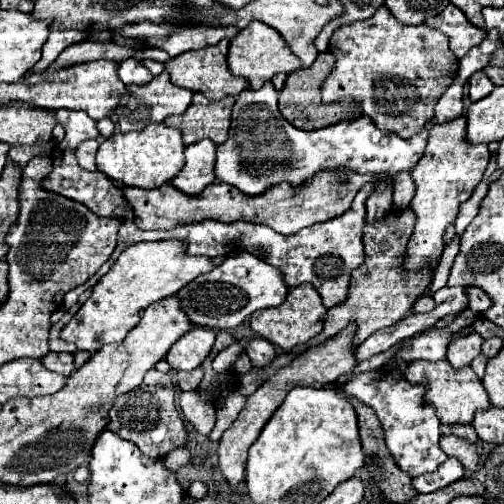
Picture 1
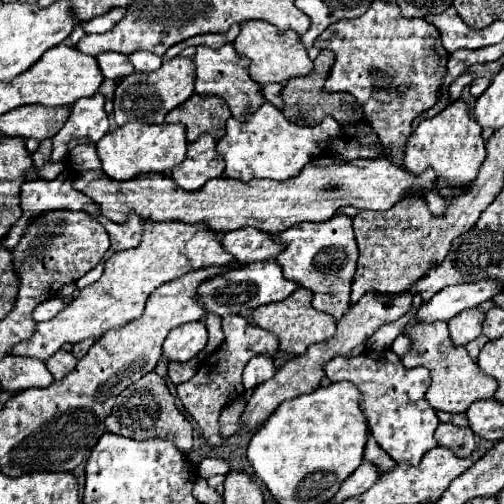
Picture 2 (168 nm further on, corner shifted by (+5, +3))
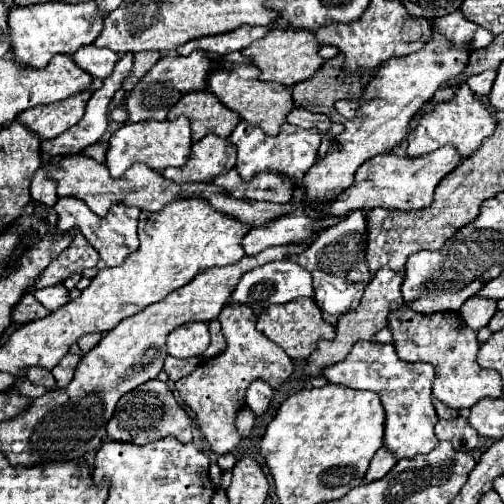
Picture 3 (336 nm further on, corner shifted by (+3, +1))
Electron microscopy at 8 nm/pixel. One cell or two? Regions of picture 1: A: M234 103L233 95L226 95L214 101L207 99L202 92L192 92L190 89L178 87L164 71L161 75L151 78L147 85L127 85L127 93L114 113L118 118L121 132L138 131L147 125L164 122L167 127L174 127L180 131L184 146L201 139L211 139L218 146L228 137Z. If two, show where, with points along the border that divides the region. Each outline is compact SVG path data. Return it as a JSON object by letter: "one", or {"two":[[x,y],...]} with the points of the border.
{"A":{"two":[[194,92],[188,106],[180,114],[169,115],[162,121]]}}

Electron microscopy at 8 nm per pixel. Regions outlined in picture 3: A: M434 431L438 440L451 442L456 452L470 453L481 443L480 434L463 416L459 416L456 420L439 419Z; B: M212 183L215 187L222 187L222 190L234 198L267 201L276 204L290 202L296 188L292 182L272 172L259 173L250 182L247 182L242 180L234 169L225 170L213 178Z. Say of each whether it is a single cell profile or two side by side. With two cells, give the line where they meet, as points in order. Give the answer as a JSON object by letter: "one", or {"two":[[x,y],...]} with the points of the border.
{"A":"one","B":"one"}

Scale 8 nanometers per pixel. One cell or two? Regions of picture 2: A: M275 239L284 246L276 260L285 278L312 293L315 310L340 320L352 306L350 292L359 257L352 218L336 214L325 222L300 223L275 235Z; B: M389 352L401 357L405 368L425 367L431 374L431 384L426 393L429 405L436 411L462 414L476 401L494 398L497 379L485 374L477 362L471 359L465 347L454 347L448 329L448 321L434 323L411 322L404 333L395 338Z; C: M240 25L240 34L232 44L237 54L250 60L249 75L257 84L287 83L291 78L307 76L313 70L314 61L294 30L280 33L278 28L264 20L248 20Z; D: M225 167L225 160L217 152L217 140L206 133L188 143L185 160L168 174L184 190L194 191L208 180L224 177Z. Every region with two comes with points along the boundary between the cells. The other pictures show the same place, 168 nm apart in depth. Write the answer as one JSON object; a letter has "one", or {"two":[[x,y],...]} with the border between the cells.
{"A":"one","B":{"two":[[404,332],[410,341],[410,348],[401,357]]},"C":"one","D":"one"}

